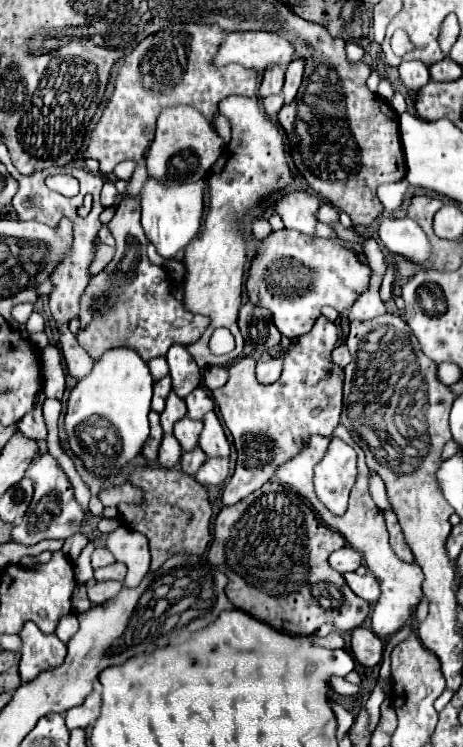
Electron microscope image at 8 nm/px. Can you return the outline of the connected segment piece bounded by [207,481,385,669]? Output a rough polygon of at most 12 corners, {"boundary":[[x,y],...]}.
{"boundary":[[269,481],[213,523],[235,607],[281,633],[359,627],[369,603],[327,557],[345,539]]}

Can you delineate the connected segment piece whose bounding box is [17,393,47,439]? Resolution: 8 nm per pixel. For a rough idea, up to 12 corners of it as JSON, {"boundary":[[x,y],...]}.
{"boundary":[[45,395],[37,397],[33,411],[17,425],[31,439],[47,437],[43,413]]}

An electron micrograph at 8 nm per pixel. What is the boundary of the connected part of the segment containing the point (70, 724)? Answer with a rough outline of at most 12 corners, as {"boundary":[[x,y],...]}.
{"boundary":[[93,691],[83,705],[65,713],[67,729],[87,729],[101,713]]}

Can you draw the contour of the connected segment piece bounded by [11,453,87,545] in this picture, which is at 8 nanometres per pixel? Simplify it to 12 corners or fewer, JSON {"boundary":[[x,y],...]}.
{"boundary":[[41,453],[27,475],[33,501],[11,531],[35,545],[81,531],[85,511],[57,461]]}

